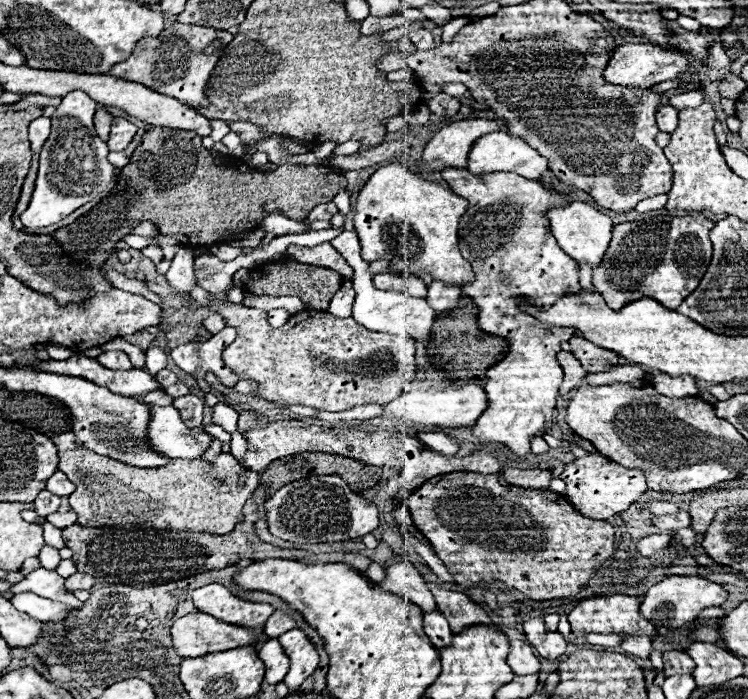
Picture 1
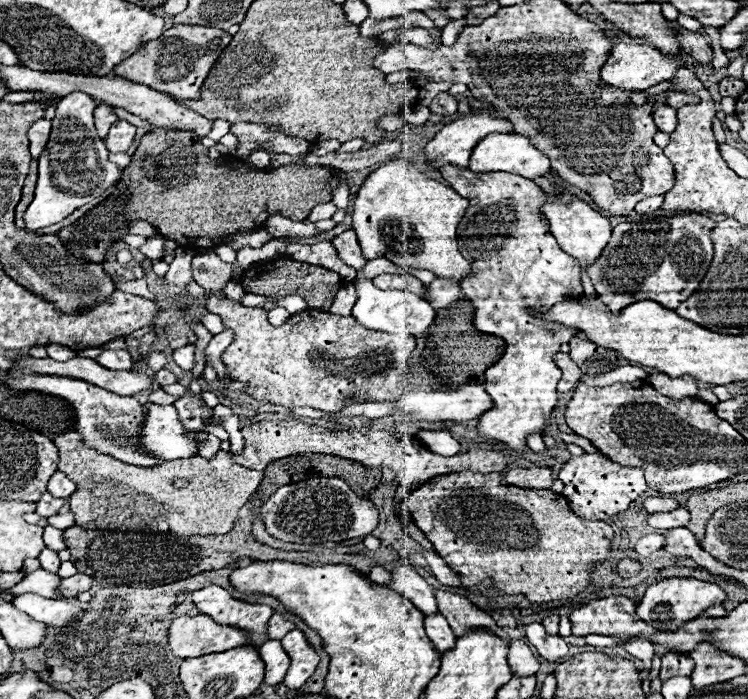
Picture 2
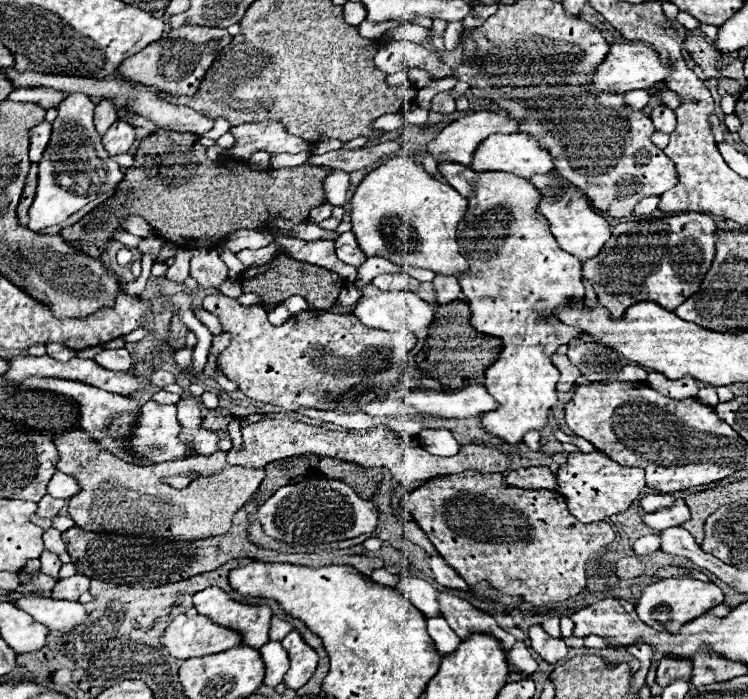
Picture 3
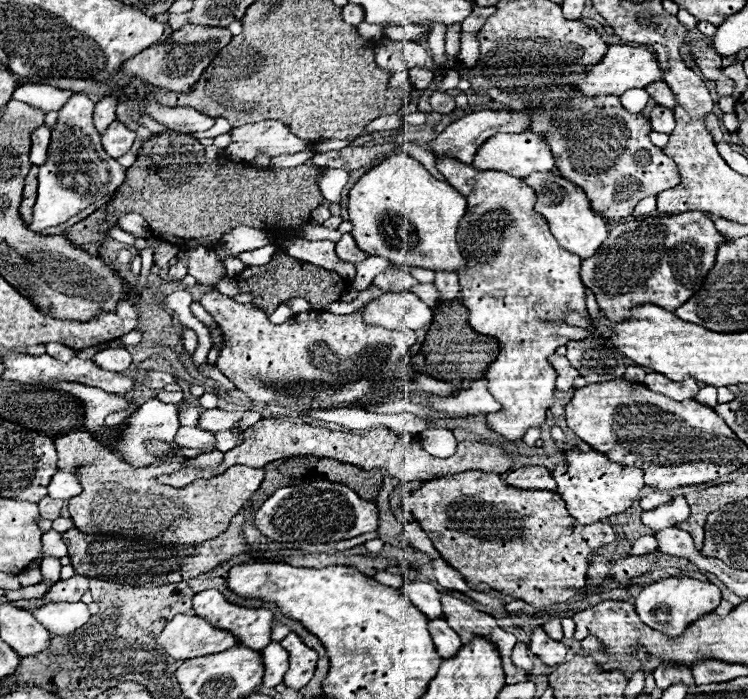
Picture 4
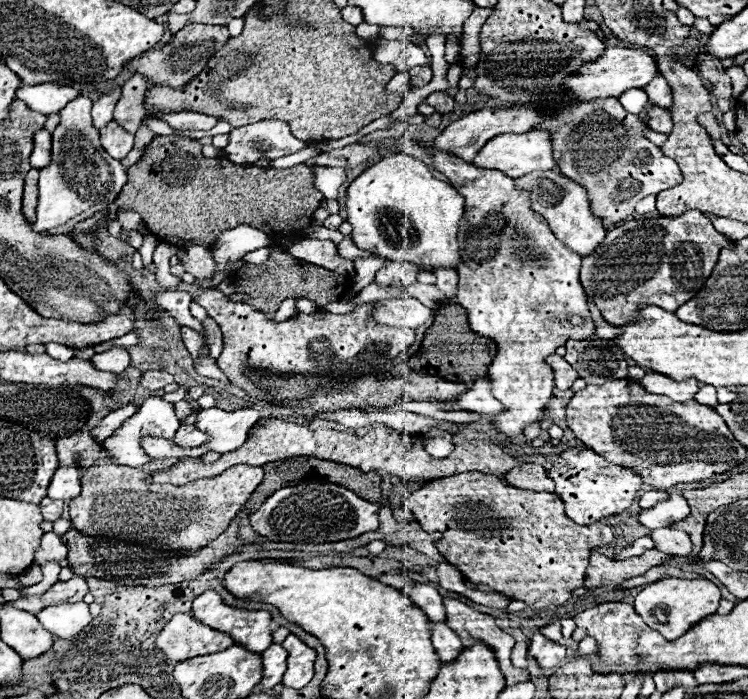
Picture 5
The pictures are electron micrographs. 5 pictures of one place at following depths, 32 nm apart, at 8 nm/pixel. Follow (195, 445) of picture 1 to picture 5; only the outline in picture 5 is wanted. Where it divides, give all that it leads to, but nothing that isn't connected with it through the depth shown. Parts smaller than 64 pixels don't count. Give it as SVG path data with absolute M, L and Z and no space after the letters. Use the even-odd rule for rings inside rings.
M150 396L138 410L134 416L130 416L126 420L126 424L122 424L122 428L118 428L118 432L114 432L114 436L106 438L104 440L104 448L108 450L108 454L118 462L118 464L124 464L124 466L132 466L132 468L140 468L144 464L148 464L152 458L146 456L146 452L142 450L140 446L140 440L144 436L154 436L154 438L164 438L164 440L172 440L176 430L180 428L180 420L176 418L176 412L174 412L174 404L170 402L164 402L162 398L158 396Z

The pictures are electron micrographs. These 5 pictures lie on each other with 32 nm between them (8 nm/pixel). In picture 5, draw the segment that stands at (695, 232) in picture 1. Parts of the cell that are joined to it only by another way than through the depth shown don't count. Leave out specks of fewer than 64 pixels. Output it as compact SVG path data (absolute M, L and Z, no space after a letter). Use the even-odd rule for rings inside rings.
M688 210L676 218L660 216L660 218L630 220L612 228L606 240L602 240L602 244L596 248L596 252L592 256L582 258L580 282L584 286L586 296L590 296L600 308L604 320L614 326L628 324L630 320L636 318L636 310L650 304L666 308L668 312L676 312L678 306L682 306L702 288L704 280L710 276L712 268L718 262L722 246L730 246L728 238L716 232L712 222L698 210Z

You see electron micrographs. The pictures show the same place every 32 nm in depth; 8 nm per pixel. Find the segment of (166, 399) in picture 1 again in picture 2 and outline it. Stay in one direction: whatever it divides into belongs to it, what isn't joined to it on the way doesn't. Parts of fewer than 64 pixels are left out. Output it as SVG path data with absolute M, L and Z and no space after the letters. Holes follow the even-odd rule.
M159 389L149 395L148 401L166 406L169 404L174 404L174 402L176 402L176 396L170 396L170 394L166 393L163 389Z

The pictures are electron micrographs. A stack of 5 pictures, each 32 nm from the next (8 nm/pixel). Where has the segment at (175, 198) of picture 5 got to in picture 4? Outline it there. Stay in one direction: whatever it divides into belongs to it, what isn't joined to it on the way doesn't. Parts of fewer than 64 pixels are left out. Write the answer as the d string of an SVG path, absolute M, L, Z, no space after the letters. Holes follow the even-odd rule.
M178 132L156 134L138 150L138 158L134 166L126 170L126 180L116 196L88 218L68 228L64 236L76 248L98 256L112 226L118 224L122 214L130 212L144 216L158 238L176 244L182 250L216 246L224 232L238 226L260 228L266 232L278 230L280 224L302 226L310 220L310 212L324 202L318 188L320 174L320 168L308 164L260 170L224 157L208 160L204 156L204 146L194 136Z

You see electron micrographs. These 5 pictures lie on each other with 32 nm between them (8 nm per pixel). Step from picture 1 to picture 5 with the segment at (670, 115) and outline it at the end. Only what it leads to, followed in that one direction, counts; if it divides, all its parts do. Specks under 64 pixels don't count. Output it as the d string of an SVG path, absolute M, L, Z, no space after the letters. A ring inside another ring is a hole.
M652 106L650 108L646 122L648 122L650 130L660 132L660 134L670 134L670 128L674 128L670 110L664 110L664 108L658 108L658 106Z

